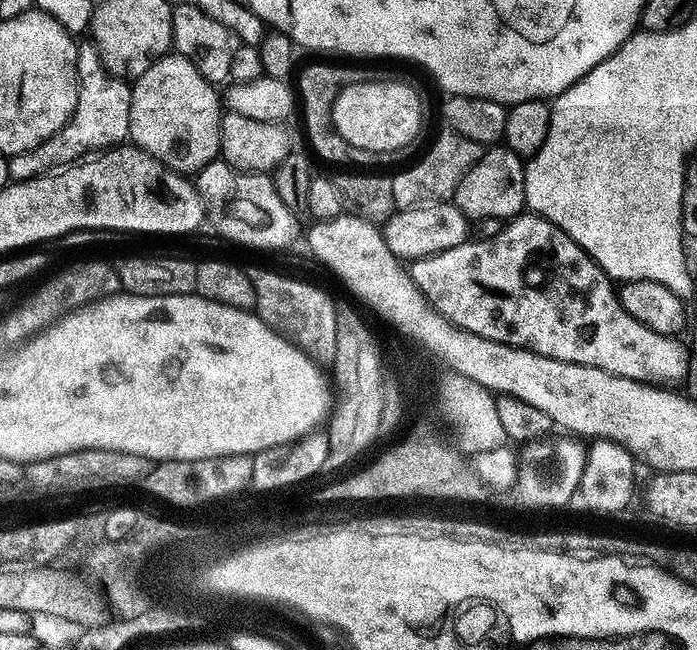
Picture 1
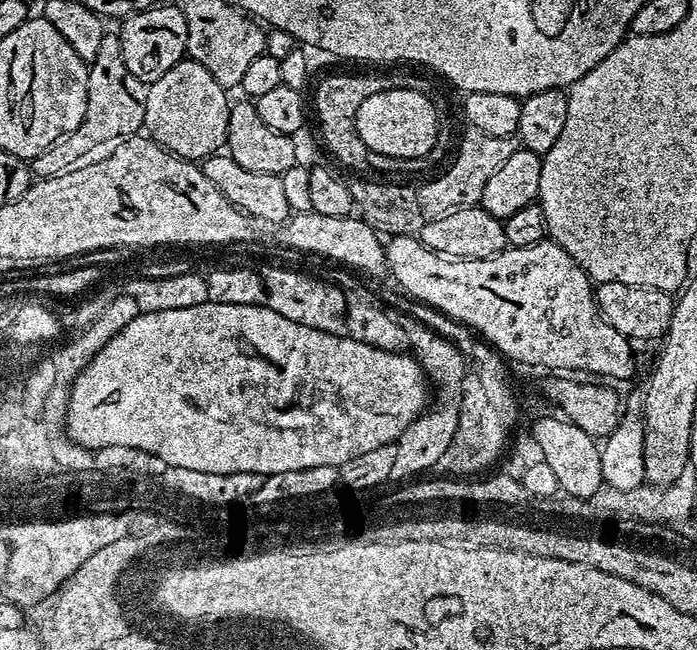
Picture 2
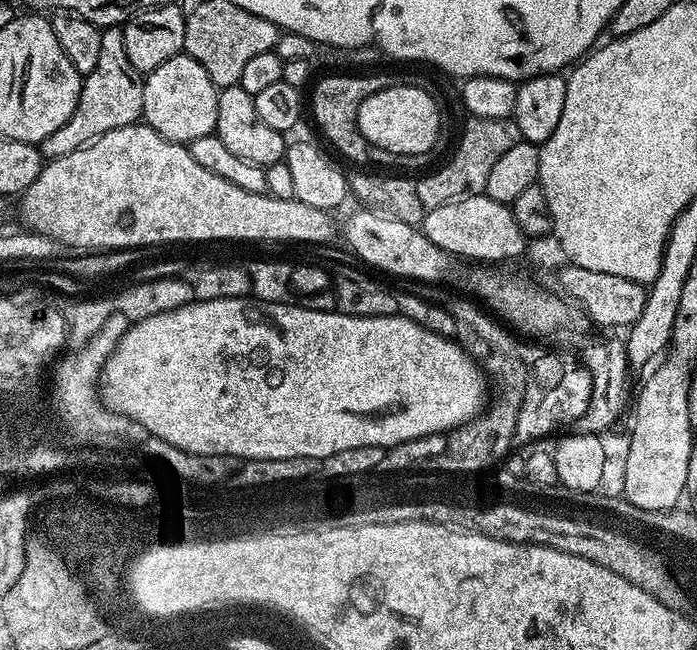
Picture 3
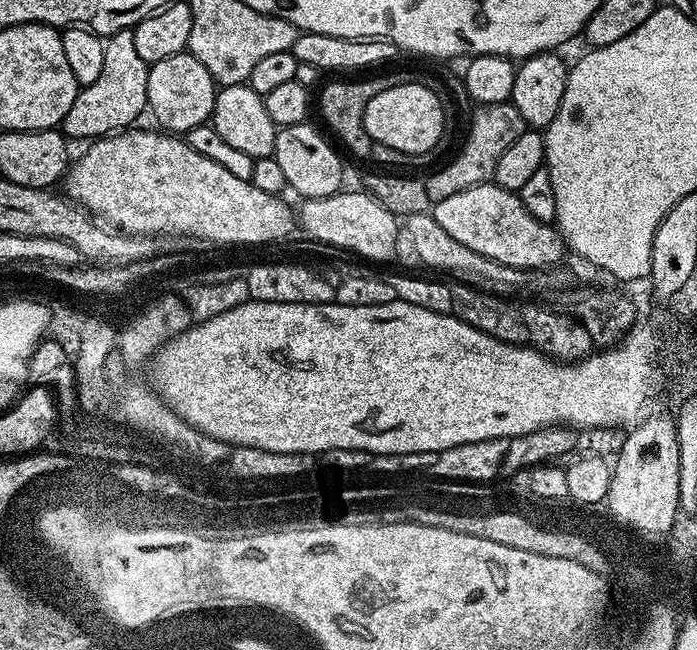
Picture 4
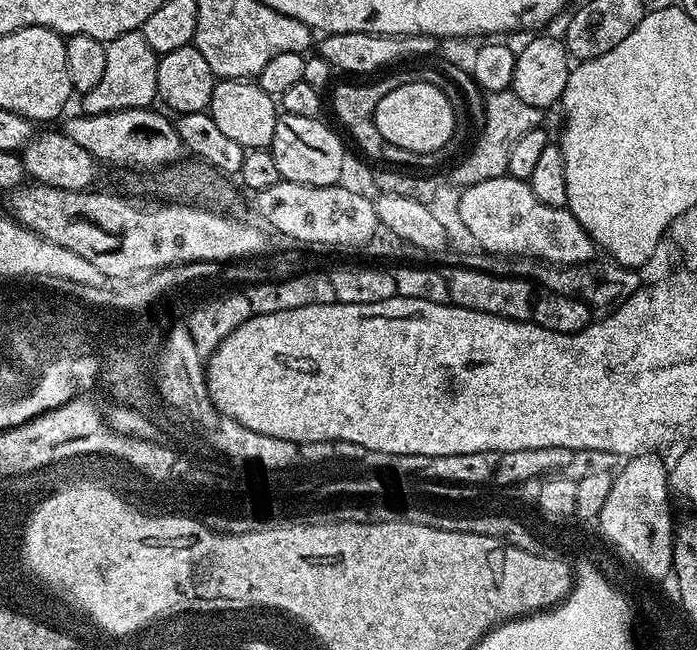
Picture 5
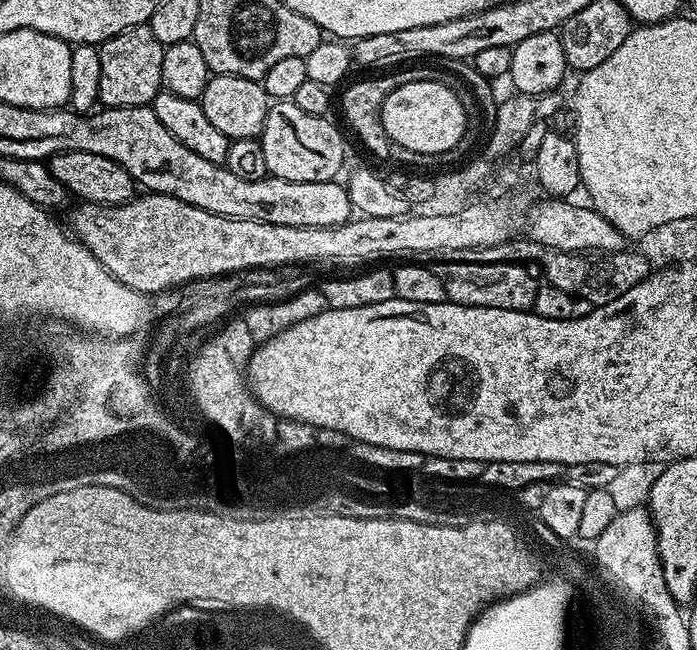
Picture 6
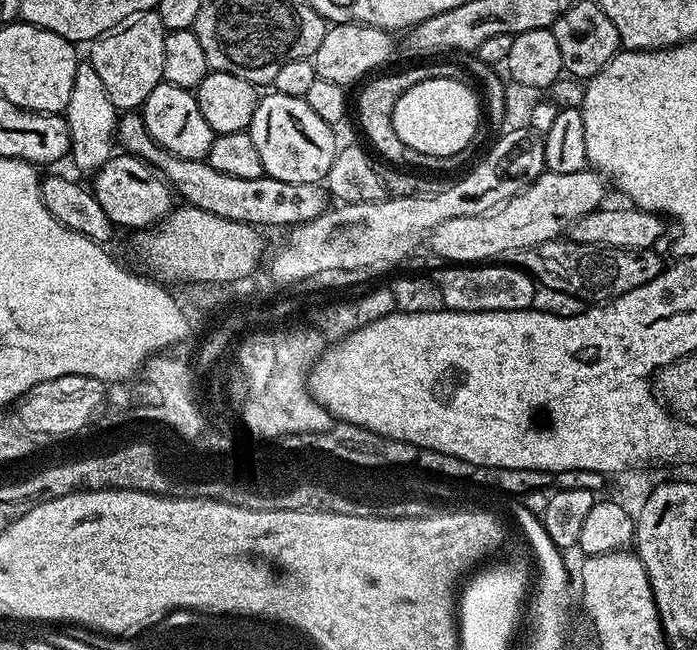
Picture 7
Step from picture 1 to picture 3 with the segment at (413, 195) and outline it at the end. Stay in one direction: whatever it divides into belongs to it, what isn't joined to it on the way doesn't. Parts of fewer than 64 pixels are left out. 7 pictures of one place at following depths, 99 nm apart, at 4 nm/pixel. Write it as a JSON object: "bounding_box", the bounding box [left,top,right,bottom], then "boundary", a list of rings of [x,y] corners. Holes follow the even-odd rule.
{"bounding_box":[416,116,521,210],"boundary":[[[468,116],[465,121],[464,133],[461,134],[460,141],[457,142],[456,149],[452,152],[452,157],[437,172],[416,180],[418,198],[422,198],[422,206],[426,210],[446,206],[462,198],[481,195],[486,186],[486,178],[490,178],[490,170],[498,163],[498,158],[502,158],[506,150],[518,146],[521,140],[516,121],[511,118],[499,120],[498,118]]]}

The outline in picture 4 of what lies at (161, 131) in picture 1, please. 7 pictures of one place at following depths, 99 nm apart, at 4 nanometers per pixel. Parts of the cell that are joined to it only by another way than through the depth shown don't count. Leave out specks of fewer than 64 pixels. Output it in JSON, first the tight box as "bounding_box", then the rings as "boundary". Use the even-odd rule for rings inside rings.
{"bounding_box":[148,50,218,134],"boundary":[[[185,50],[148,69],[148,108],[156,115],[161,129],[172,134],[187,134],[194,126],[209,123],[212,119],[218,85],[210,70]]]}

